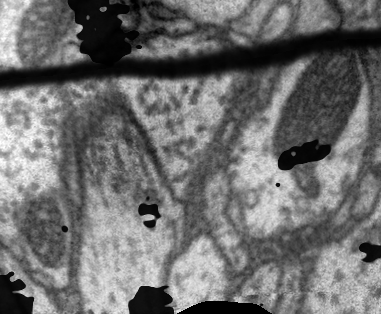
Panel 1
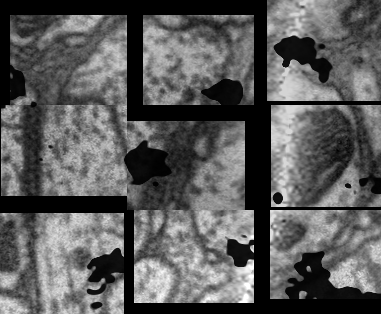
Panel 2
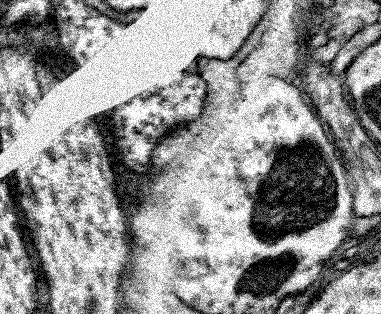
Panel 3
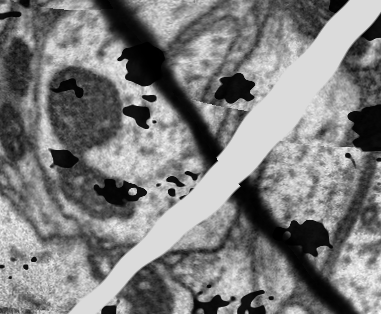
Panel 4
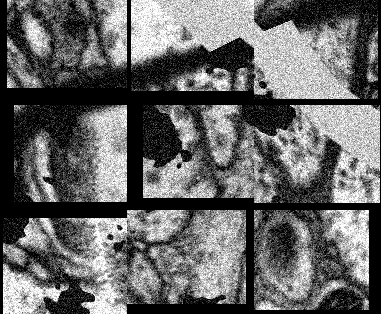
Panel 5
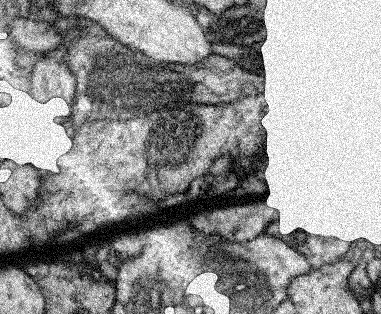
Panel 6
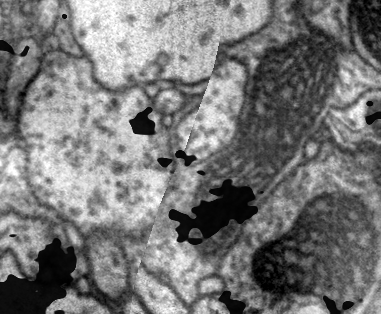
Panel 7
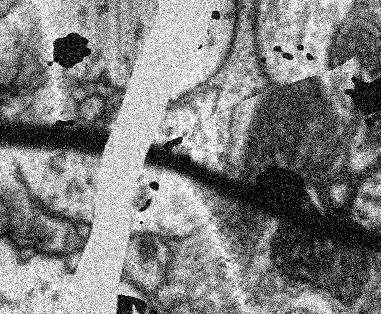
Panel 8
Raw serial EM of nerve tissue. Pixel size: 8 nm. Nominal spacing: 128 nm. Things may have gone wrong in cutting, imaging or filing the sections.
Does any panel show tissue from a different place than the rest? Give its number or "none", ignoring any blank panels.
6

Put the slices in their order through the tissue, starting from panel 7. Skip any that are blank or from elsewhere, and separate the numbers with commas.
7, 8, 5, 4, 3, 2, 1

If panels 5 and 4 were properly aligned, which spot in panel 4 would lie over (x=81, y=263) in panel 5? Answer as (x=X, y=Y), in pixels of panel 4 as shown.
(x=70, y=210)

